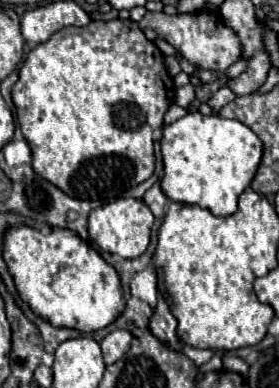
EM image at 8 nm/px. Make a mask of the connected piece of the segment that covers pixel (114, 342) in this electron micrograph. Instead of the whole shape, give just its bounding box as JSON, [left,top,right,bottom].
[101,331,131,365]

